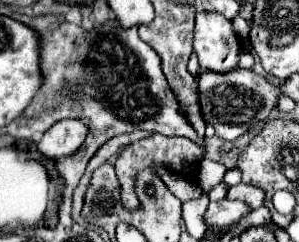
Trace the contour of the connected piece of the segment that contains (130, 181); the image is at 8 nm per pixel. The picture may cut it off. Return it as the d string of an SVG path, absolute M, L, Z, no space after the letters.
M156 133L156 135L150 135L150 137L142 139L142 141L136 141L136 143L128 145L126 149L122 149L120 157L114 163L118 181L120 181L120 197L122 197L124 207L128 207L128 211L132 211L132 209L136 209L140 205L140 199L136 195L136 175L140 171L150 169L150 171L156 173L154 165L160 165L168 173L182 175L182 177L190 179L192 183L196 183L196 173L198 173L202 157L204 157L204 149L200 145L196 145L194 141L186 139L186 137L166 137L166 135Z

